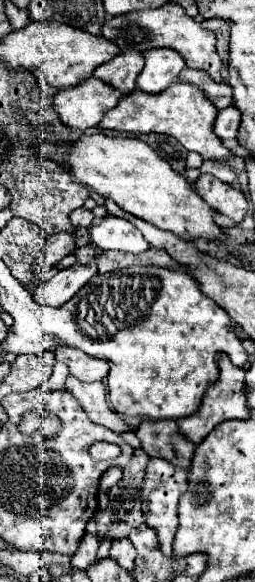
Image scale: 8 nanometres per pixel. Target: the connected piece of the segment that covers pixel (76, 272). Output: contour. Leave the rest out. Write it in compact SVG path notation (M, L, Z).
M95 249L97 255L95 259L83 267L83 265L73 265L69 269L59 271L53 279L49 279L47 283L39 285L37 291L33 293L33 301L41 303L45 307L61 307L63 303L67 303L93 275L97 275L97 257L99 257L99 249Z

